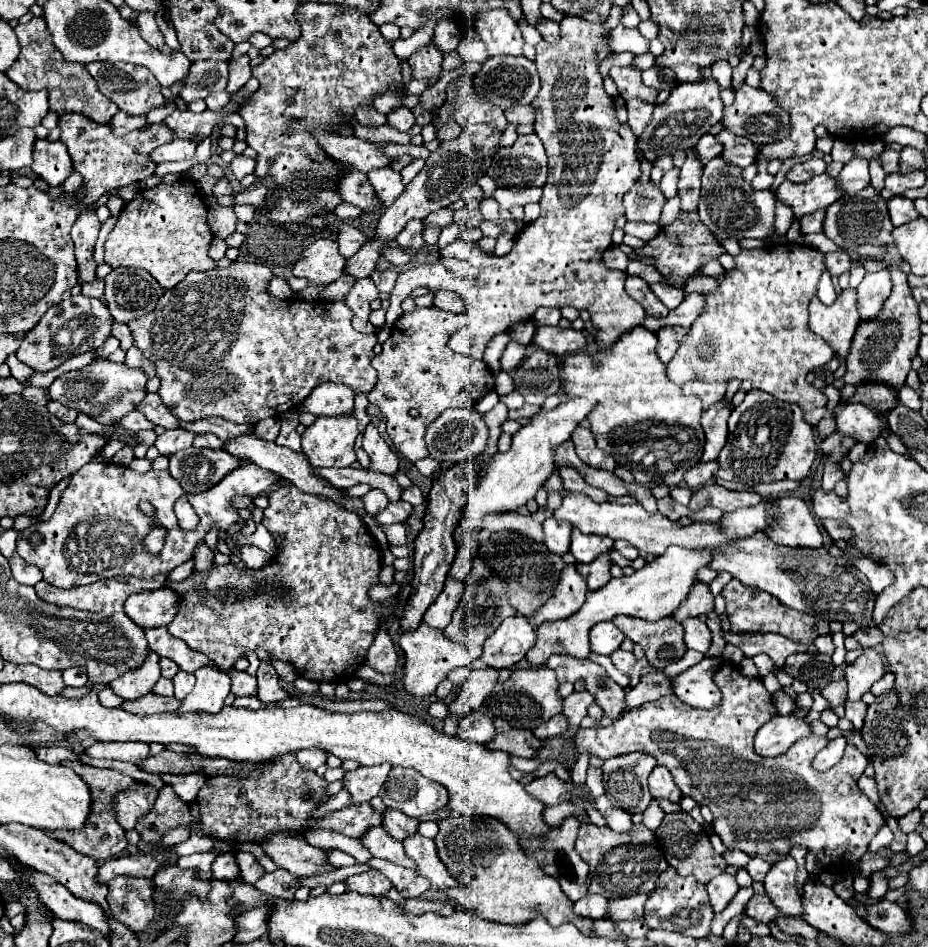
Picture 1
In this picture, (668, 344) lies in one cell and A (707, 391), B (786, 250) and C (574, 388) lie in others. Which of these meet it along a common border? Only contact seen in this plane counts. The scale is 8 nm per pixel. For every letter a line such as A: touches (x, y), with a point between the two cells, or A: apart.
A: apart
B: touches (678, 347)
C: touches (656, 350)

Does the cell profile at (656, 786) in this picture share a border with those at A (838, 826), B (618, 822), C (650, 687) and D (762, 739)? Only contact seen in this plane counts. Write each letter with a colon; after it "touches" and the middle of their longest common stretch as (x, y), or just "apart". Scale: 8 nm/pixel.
A: touches (672, 777)
B: apart
C: apart
D: apart

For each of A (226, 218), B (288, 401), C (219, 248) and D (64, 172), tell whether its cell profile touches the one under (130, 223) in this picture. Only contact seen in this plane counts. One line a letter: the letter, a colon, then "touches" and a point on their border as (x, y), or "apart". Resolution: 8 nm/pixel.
A: touches (208, 222)
B: touches (187, 273)
C: touches (208, 252)
D: apart

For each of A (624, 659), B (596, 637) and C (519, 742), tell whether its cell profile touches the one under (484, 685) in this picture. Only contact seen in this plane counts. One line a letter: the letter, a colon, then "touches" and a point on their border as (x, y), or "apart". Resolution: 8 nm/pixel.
A: apart
B: apart
C: apart

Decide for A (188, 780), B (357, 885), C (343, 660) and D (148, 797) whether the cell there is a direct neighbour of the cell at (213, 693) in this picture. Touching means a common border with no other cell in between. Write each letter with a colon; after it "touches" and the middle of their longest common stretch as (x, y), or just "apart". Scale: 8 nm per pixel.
A: apart
B: apart
C: touches (218, 667)
D: apart

